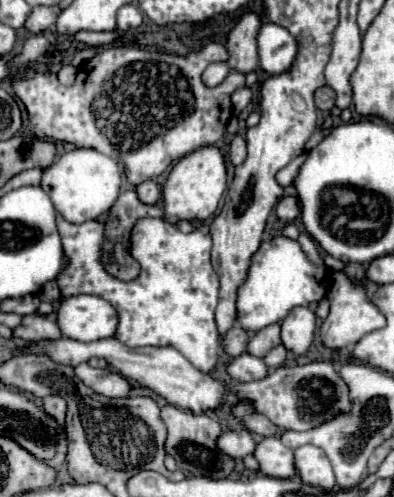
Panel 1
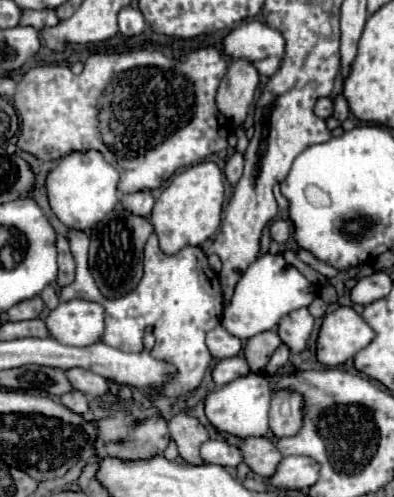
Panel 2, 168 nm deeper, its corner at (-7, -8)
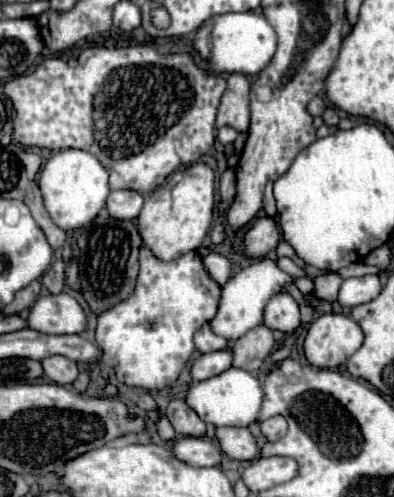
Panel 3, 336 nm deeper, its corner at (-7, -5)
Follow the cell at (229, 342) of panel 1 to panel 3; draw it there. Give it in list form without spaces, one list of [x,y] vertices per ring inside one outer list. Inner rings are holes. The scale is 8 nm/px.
[[[203,325],[197,333],[195,333],[195,347],[199,353],[211,353],[211,351],[219,351],[227,345],[227,341],[219,335],[215,335],[211,331],[209,325]]]

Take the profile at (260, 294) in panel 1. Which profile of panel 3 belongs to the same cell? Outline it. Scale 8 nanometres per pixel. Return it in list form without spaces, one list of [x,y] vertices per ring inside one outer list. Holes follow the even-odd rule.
[[[271,259],[253,261],[249,267],[241,269],[239,273],[235,273],[227,281],[227,285],[221,287],[219,311],[217,311],[217,315],[209,323],[213,333],[219,333],[219,337],[223,337],[227,341],[235,341],[243,333],[247,333],[249,329],[261,325],[261,321],[263,321],[263,307],[267,305],[267,301],[273,295],[277,295],[279,291],[283,291],[285,285],[291,283],[291,281],[293,281],[293,277],[287,275],[285,271],[281,271],[275,261],[271,261]]]

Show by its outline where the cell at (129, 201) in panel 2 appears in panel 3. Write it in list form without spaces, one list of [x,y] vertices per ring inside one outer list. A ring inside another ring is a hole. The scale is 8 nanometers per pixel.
[[[111,191],[107,197],[107,211],[111,213],[111,217],[119,217],[121,221],[131,221],[139,215],[143,207],[143,197],[137,191]]]

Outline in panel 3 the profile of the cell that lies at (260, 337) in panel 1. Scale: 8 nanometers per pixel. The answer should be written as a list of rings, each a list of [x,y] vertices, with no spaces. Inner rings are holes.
[[[257,325],[255,329],[247,331],[243,337],[239,337],[233,345],[233,367],[245,369],[245,371],[257,371],[265,357],[271,355],[275,349],[273,331],[265,325]]]

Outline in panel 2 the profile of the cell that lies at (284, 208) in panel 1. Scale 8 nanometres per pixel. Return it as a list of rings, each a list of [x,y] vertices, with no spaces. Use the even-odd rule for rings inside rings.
[[[275,220],[271,226],[271,236],[277,242],[287,242],[291,236],[291,222],[289,220]]]

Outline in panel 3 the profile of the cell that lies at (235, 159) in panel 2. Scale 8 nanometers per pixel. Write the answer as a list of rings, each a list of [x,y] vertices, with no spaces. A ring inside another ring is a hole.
[[[227,169],[221,175],[221,185],[219,185],[219,193],[221,193],[221,203],[219,203],[219,215],[225,213],[225,209],[231,205],[231,201],[235,199],[235,173],[231,169]]]

